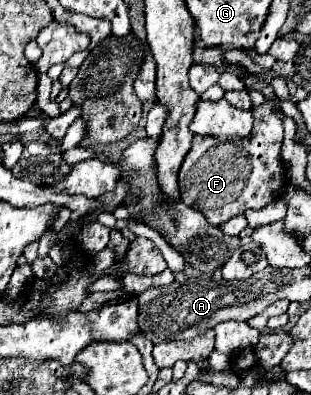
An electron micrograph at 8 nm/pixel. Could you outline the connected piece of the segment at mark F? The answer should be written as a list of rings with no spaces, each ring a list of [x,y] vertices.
[[[268,102],[254,108],[252,114],[254,128],[250,138],[214,140],[208,136],[194,136],[192,148],[180,166],[180,200],[190,208],[200,210],[212,226],[220,226],[228,218],[242,214],[246,208],[264,208],[278,198],[282,186],[288,182],[286,168],[280,158],[280,142],[284,134],[282,118],[272,112]]]

